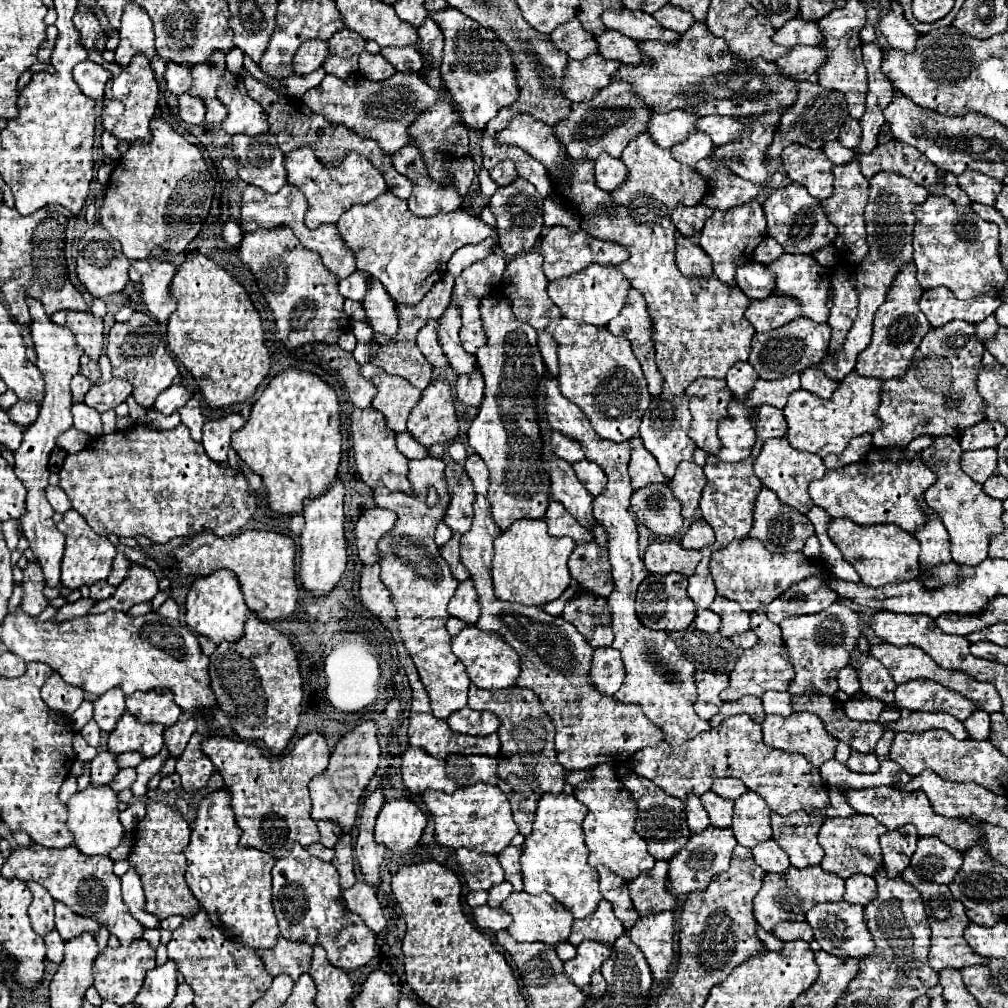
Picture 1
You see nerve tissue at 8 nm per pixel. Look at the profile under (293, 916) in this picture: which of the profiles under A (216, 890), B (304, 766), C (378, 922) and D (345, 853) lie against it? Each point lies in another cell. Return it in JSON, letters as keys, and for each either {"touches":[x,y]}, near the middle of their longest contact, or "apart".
{"A":{"touches":[271,898]},"B":{"touches":[291,848]},"C":{"touches":[358,914]},"D":{"touches":[338,875]}}

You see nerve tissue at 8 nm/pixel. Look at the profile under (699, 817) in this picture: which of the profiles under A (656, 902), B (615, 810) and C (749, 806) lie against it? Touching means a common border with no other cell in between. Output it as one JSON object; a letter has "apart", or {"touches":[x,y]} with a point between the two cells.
{"A":"apart","B":"apart","C":"apart"}

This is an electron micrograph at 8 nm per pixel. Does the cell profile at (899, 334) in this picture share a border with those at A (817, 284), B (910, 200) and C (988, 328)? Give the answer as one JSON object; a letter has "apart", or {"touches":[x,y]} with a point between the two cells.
{"A":"apart","B":{"touches":[875,314]},"C":"apart"}

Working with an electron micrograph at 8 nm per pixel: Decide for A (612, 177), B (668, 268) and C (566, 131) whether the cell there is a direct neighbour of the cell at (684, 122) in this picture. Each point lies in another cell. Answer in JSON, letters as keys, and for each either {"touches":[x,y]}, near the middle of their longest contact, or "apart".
{"A":"apart","B":{"touches":[656,143]},"C":{"touches":[648,121]}}

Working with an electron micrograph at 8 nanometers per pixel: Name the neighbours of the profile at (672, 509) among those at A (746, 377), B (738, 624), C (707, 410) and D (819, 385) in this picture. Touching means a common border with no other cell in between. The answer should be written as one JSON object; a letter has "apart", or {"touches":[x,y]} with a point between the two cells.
{"A":"apart","B":"apart","C":"apart","D":"apart"}

